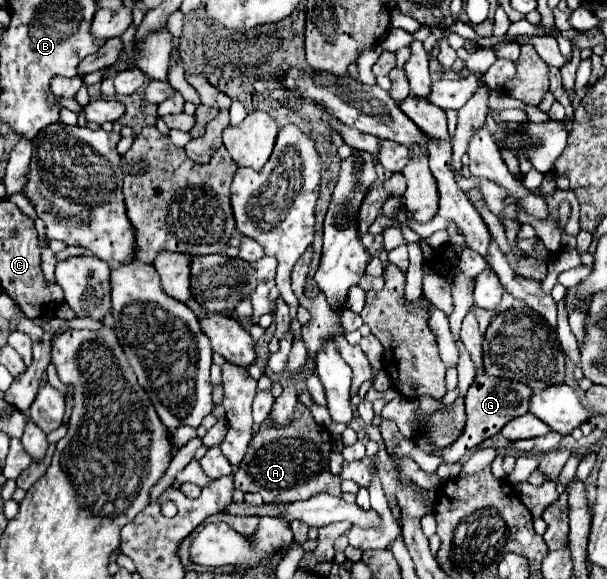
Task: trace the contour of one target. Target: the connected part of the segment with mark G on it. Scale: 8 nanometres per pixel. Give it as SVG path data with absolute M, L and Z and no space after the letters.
M477 374L473 384L469 386L465 398L463 398L465 414L467 414L465 428L463 428L461 436L453 444L449 444L443 450L439 450L439 456L445 462L459 462L465 456L465 452L469 452L471 448L481 444L485 438L491 438L493 434L497 434L503 428L503 424L507 424L509 420L513 420L517 416L523 416L527 412L529 396L531 396L531 388L527 388L525 384L503 380L503 378L485 376L485 374Z

